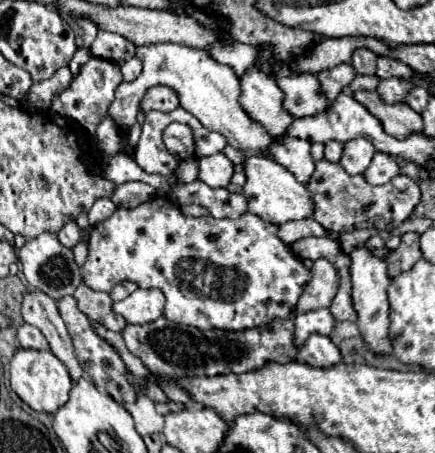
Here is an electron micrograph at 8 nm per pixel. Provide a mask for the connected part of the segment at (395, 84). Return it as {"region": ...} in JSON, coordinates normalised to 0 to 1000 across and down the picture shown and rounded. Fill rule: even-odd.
{"region":[[[892,172],[892,177],[874,177],[869,208],[878,212],[883,225],[906,230],[906,225],[929,225],[943,194],[947,194],[947,181],[933,172]]]}

